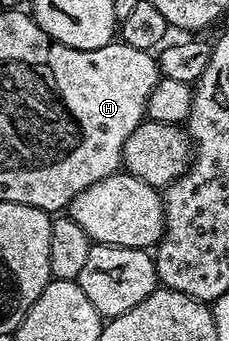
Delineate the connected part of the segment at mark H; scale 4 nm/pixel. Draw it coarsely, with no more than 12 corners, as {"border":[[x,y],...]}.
{"border":[[52,41],[45,61],[85,145],[81,161],[118,172],[159,80],[150,51]]}

